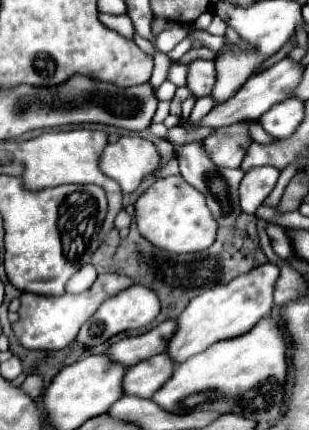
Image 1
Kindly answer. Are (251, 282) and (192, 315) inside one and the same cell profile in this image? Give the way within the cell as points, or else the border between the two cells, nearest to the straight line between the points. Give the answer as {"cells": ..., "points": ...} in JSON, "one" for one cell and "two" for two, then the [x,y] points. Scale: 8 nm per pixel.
{"cells":"one","points":[[224,309]]}

